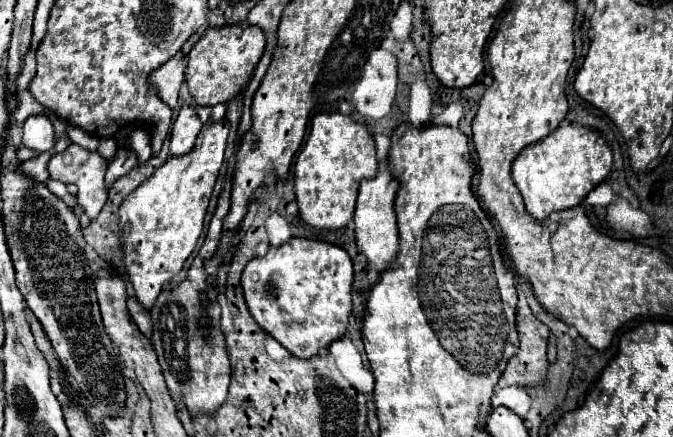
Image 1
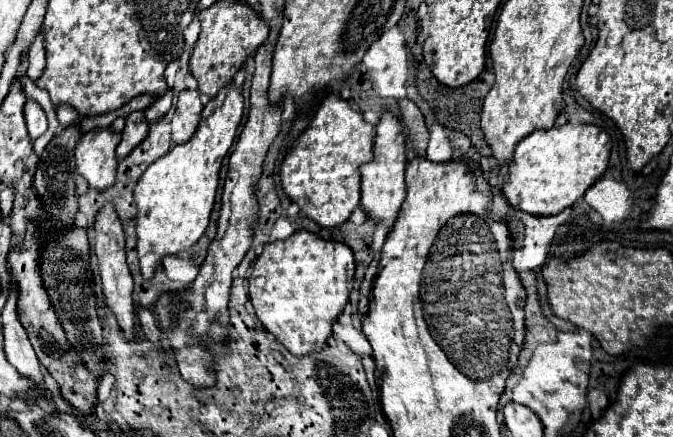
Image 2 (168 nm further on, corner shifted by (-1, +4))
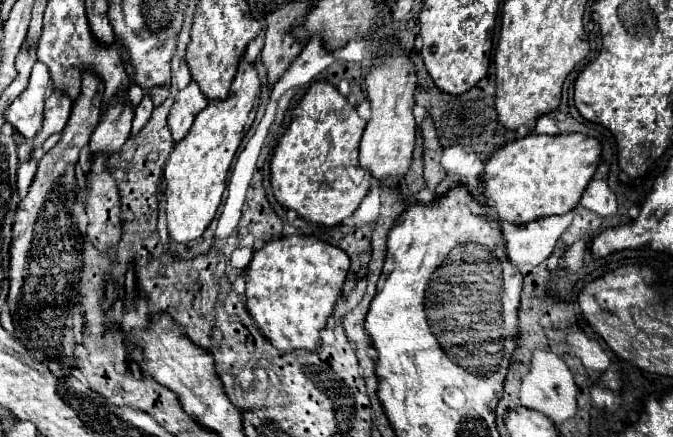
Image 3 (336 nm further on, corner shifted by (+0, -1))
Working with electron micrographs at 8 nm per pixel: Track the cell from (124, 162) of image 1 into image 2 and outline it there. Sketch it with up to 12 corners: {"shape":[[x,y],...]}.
{"shape":[[144,111],[126,117],[122,141],[116,149],[124,159],[148,135]]}

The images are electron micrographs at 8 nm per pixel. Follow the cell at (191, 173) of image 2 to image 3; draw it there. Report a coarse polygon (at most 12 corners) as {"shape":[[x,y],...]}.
{"shape":[[241,60],[163,168],[167,232],[197,240],[215,218],[261,82]]}

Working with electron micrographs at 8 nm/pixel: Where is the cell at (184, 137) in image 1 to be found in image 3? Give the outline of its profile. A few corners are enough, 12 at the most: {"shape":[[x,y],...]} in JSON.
{"shape":[[199,86],[179,92],[169,128],[181,142],[195,116],[207,106]]}

